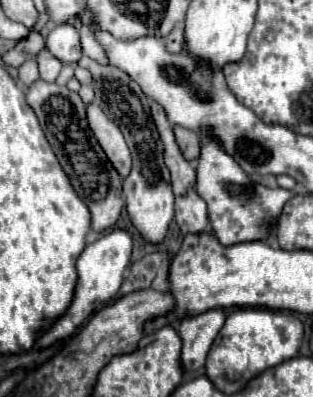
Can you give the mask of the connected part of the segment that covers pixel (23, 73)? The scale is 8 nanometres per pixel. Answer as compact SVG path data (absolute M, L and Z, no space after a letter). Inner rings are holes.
M32 59L32 61L26 61L26 63L22 63L22 65L18 67L18 81L20 81L24 87L32 85L36 79L38 79L38 65L36 65L34 59Z

